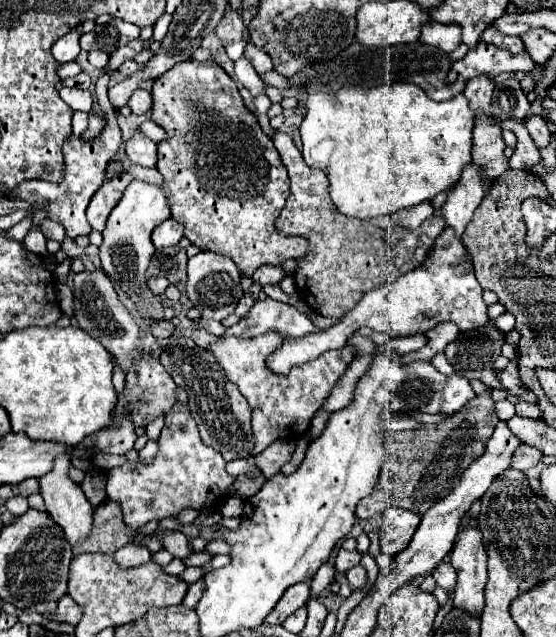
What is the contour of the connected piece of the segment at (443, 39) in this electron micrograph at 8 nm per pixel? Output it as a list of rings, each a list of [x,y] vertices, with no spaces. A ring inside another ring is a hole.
[[[427,21],[421,29],[421,41],[433,47],[439,47],[445,53],[451,53],[461,43],[461,27],[453,23]]]

